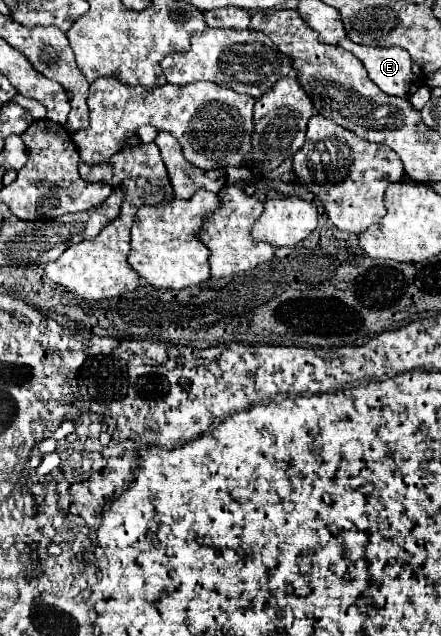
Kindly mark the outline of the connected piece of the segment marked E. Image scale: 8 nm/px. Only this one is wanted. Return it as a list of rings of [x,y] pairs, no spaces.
[[[347,37],[339,41],[339,47],[353,53],[365,65],[369,79],[381,91],[409,99],[419,89],[419,81],[415,81],[411,71],[411,57],[405,53],[405,49],[357,45]]]

